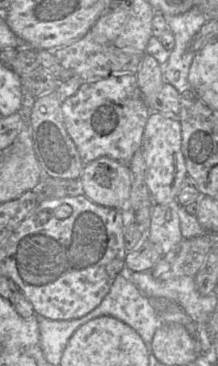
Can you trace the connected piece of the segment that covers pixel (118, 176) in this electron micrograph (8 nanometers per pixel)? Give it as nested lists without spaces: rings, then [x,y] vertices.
[[[101,156],[84,166],[79,182],[83,195],[92,202],[128,211],[131,179],[127,163]]]

